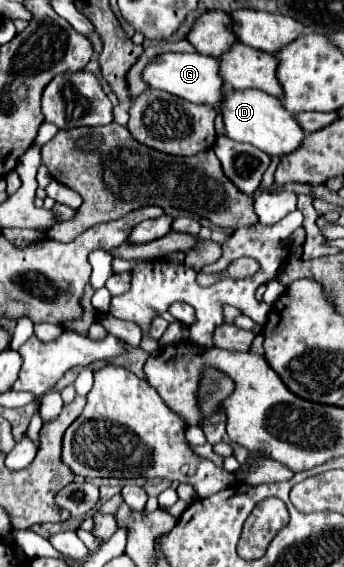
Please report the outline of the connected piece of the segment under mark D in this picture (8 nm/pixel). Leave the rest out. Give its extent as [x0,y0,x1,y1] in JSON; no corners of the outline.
[221,91,305,157]

